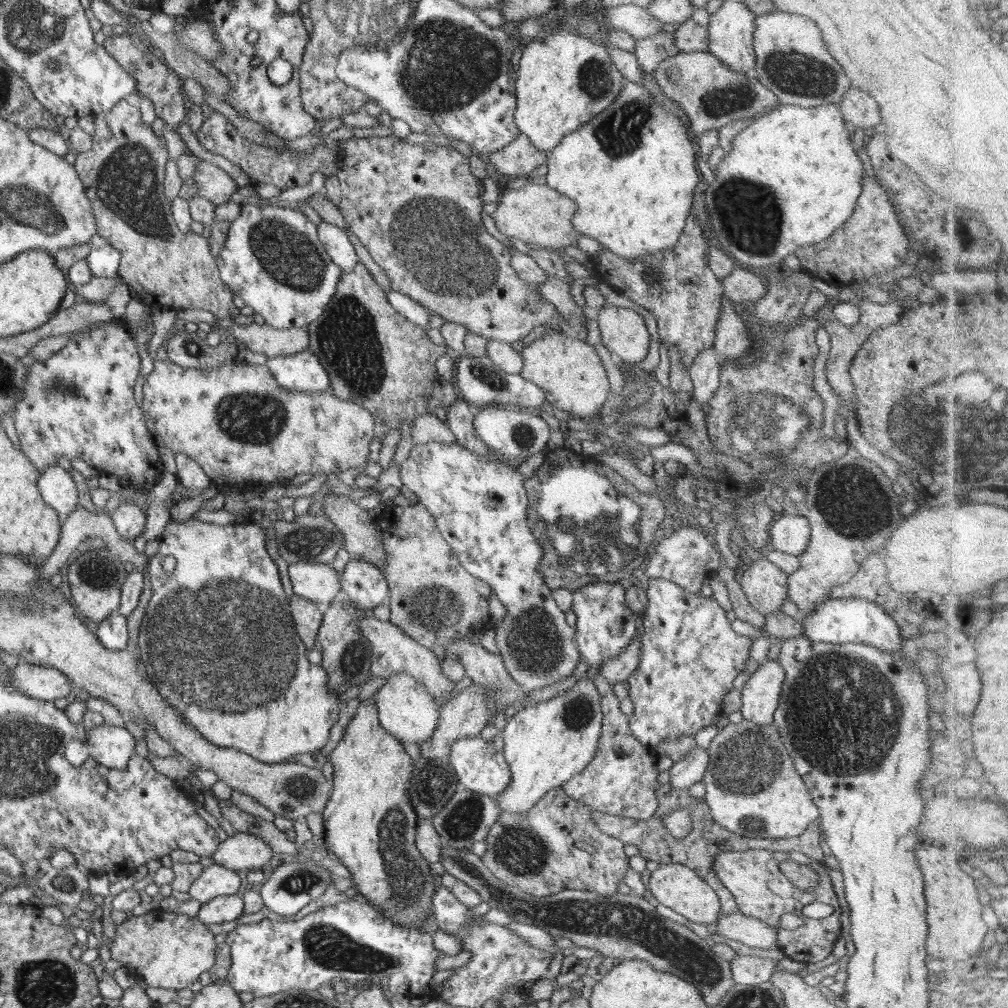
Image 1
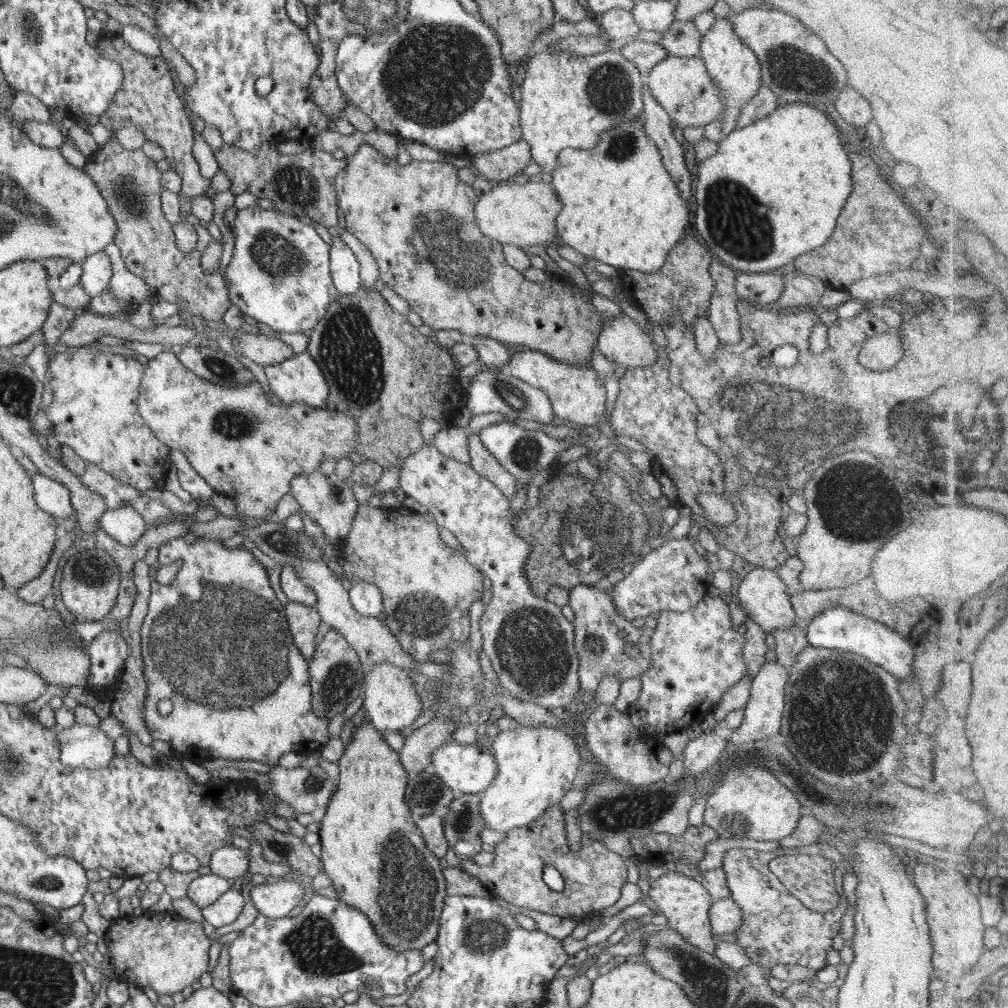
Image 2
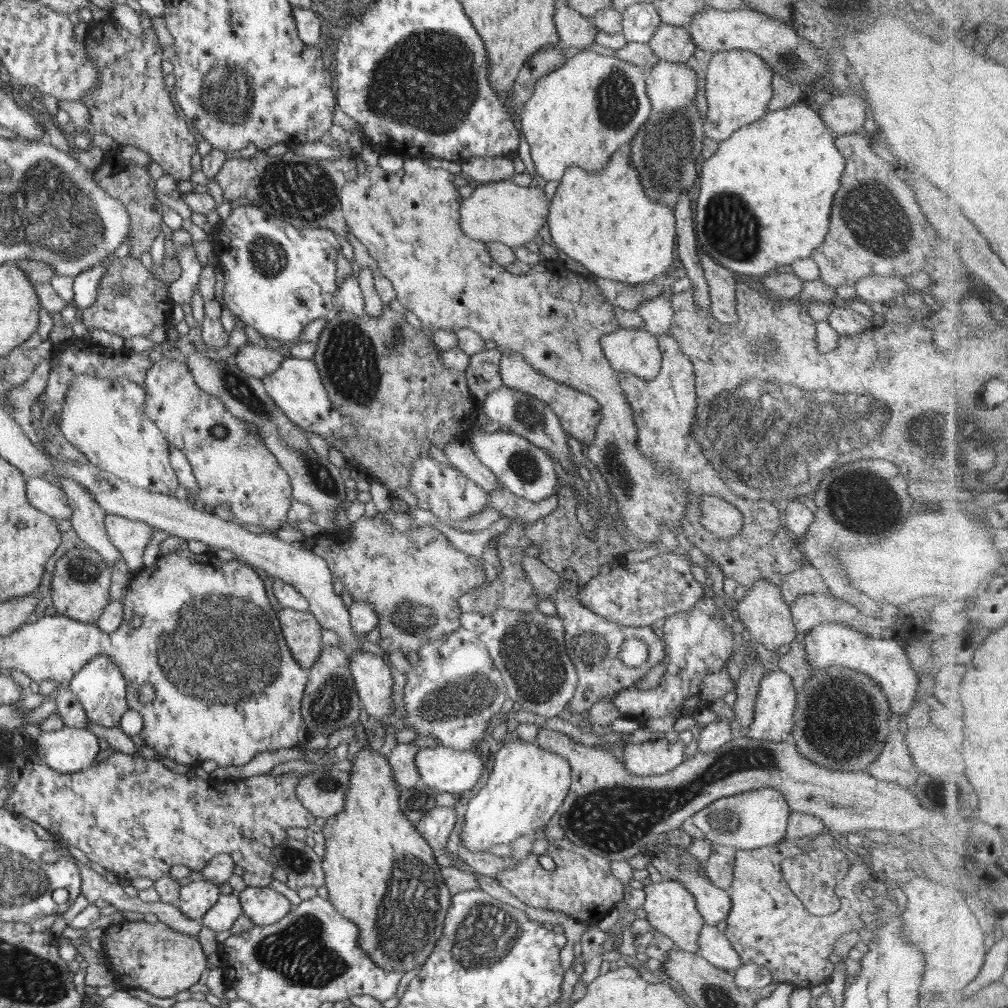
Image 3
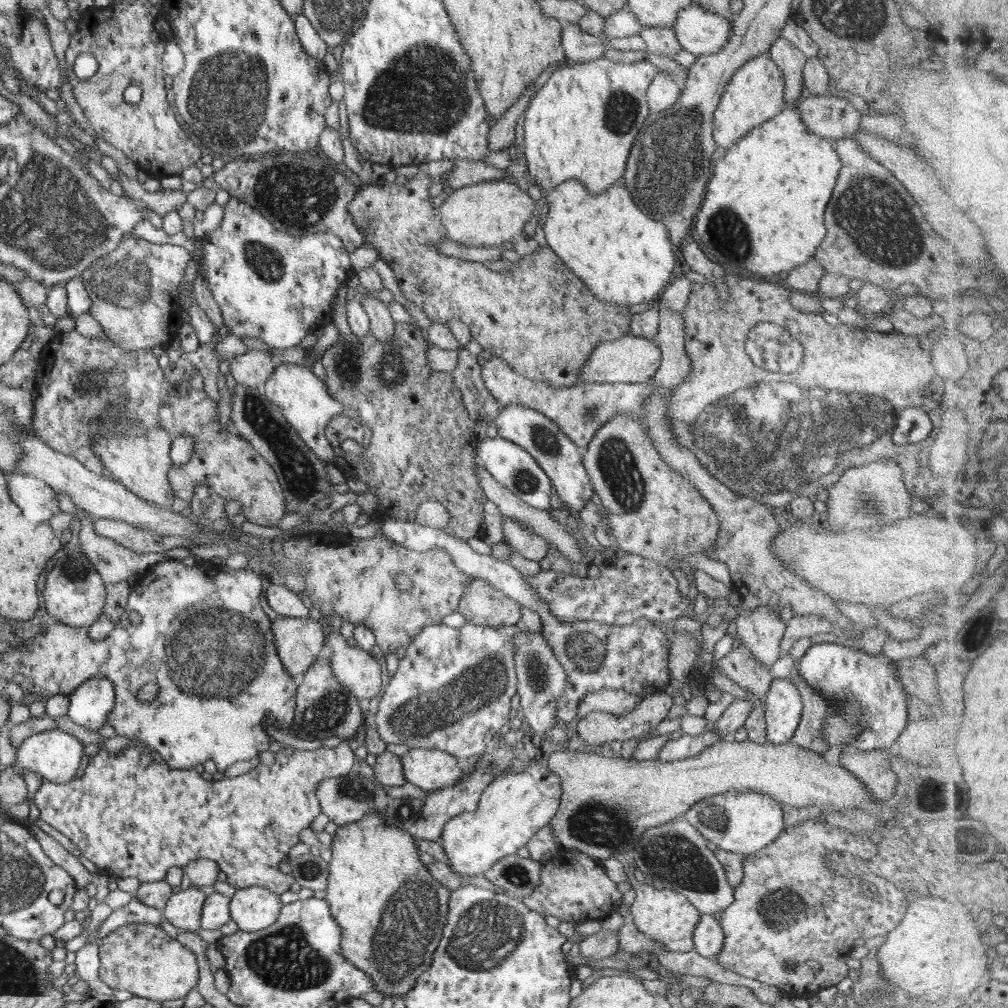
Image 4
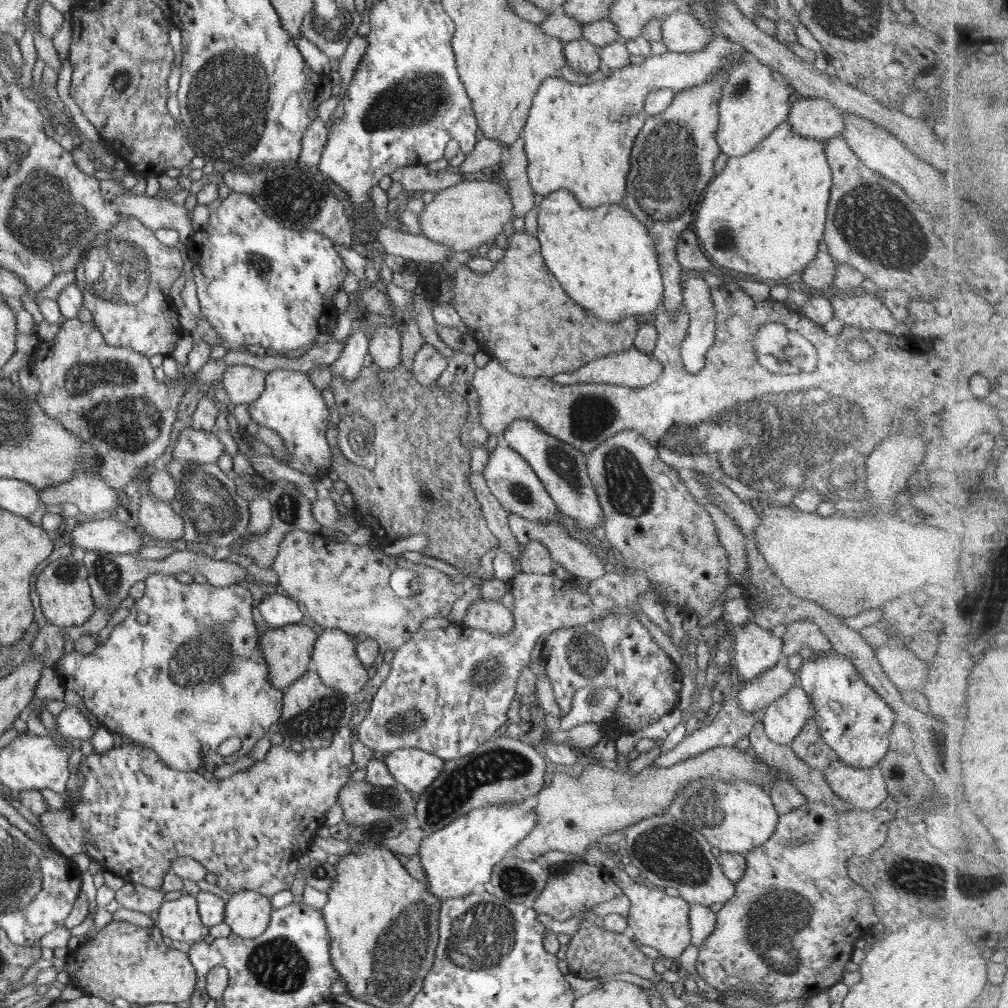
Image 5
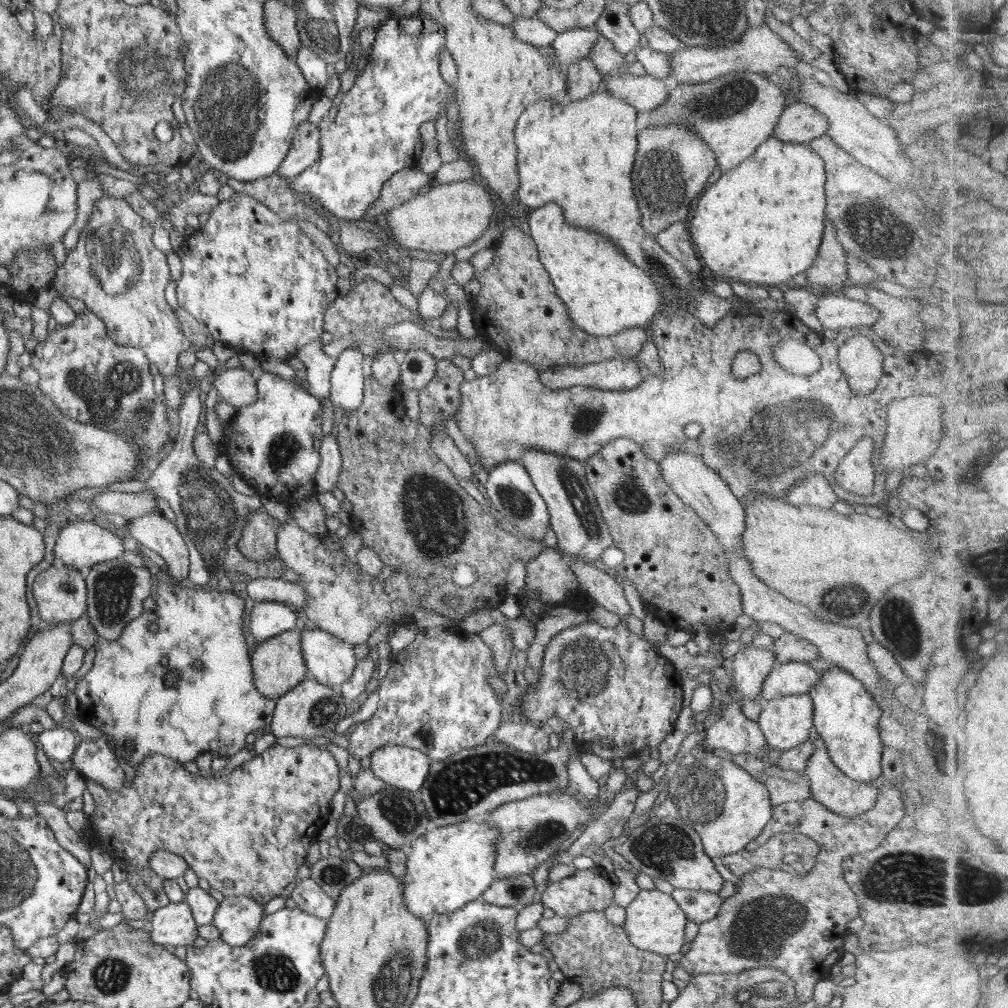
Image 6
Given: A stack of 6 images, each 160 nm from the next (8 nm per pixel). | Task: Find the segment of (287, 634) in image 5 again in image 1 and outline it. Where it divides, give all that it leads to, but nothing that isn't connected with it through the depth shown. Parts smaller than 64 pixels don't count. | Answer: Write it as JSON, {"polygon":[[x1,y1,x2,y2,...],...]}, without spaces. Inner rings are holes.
{"polygon":[[292,595,289,598,289,606,293,623,297,628,299,637,303,640,306,648,312,649,314,642,317,641,319,628,323,620,316,603,300,598,300,596]]}

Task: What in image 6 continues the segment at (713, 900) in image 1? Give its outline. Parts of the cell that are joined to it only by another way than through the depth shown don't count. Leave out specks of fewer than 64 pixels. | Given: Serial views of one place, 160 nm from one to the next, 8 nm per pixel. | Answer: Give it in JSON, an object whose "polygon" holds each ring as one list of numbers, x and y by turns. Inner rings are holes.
{"polygon":[[640,889,625,910,626,918,623,927,634,946,663,955,665,958,682,950,685,942,684,928,688,918,671,894,658,889]]}

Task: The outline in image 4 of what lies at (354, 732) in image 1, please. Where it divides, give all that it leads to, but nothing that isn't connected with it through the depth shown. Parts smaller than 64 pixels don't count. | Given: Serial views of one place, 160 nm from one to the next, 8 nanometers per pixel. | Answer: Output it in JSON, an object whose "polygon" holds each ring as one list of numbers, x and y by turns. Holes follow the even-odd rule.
{"polygon":[[372,812,358,822,339,826,335,834,331,843,332,859,329,861,325,899,341,928,341,955,368,973,373,987,384,997,406,994,432,962,447,921,451,890,438,883,420,861,412,832,386,824,383,812]]}

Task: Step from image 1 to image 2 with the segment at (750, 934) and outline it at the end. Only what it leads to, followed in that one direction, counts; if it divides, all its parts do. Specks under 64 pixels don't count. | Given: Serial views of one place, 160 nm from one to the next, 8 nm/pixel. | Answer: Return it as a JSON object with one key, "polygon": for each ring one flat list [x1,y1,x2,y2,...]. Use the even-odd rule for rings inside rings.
{"polygon":[[730,896,714,899,709,908,711,932,715,937,722,934,735,934,743,923,743,912,738,903]]}

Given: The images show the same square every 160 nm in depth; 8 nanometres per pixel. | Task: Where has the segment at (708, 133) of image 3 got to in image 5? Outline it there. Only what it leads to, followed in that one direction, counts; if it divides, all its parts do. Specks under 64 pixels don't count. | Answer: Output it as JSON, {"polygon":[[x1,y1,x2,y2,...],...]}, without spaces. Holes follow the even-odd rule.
{"polygon":[[753,57,732,68,718,99,716,140,721,152,729,157,744,156,758,146,774,128,787,121,793,93,784,75]]}

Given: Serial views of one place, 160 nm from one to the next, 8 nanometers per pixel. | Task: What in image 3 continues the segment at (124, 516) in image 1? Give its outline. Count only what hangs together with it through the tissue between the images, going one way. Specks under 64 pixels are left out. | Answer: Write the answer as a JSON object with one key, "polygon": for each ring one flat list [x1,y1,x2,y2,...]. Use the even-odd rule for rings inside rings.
{"polygon":[[107,514,105,530,112,545,122,554,128,570,135,573,142,570,144,551,153,535,153,528,144,521]]}

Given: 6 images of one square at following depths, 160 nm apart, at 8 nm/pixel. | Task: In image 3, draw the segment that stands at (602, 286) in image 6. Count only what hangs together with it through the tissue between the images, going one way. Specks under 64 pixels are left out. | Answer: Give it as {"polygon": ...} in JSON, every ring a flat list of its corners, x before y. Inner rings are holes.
{"polygon":[[622,150,614,152,606,166,597,173,589,173,577,166,568,167,550,202,547,223,553,238,552,244,576,262,580,262,594,278,608,278,633,286,652,282,662,273,678,265,674,260,677,232,675,211,662,201,646,196,640,184,639,172,634,172,632,160,628,160,628,156,630,154,624,154]]}

